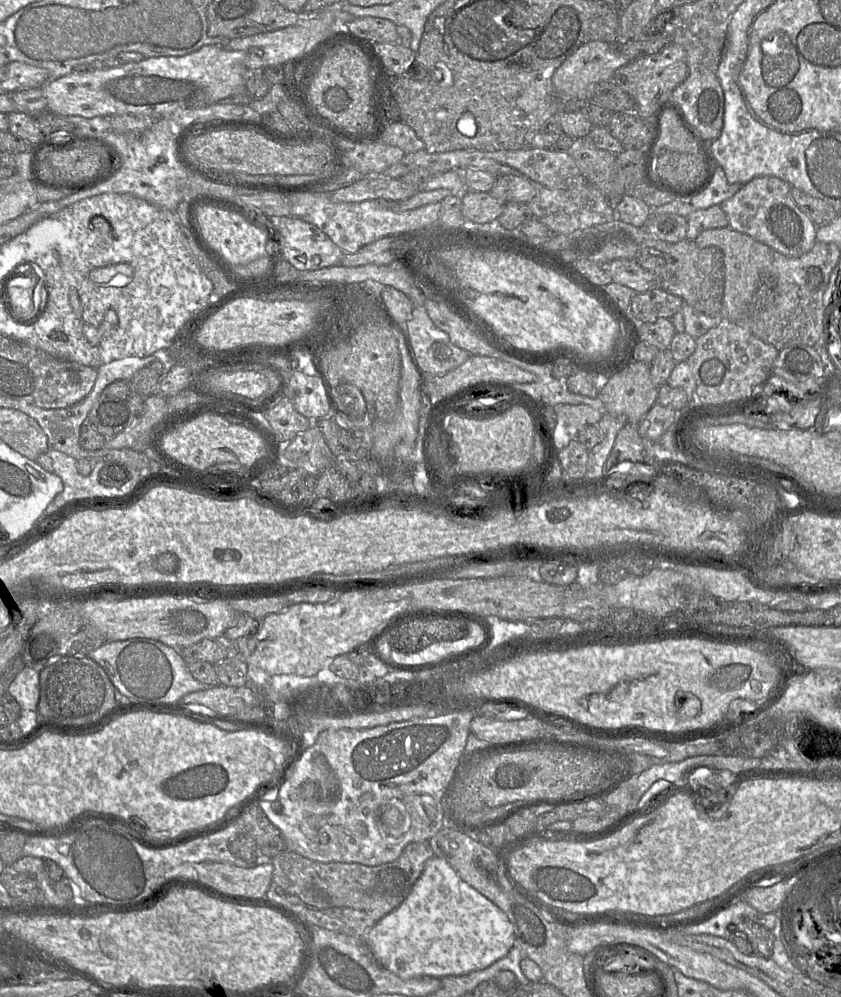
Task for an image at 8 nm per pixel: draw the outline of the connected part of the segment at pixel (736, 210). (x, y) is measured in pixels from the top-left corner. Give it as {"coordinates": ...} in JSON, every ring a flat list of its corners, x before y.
{"coordinates":[[759,176,743,184,738,192,720,204,729,220,728,227,744,233,788,257,799,257,811,250,816,243,815,223,795,204,791,195,792,186,774,176]]}

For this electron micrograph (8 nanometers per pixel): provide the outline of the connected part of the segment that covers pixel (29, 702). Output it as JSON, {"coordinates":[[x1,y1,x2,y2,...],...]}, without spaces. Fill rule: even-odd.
{"coordinates":[[24,667,17,673,8,687,22,710,35,711,40,695,40,674,38,669]]}

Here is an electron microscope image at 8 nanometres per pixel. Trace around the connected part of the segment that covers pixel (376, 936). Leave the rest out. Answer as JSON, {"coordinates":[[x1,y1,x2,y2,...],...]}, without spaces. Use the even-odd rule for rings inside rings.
{"coordinates":[[433,856,402,903,362,939,379,965,404,980,423,976,444,978,483,970,506,956,514,944,514,930,497,906,464,882,444,859]]}

